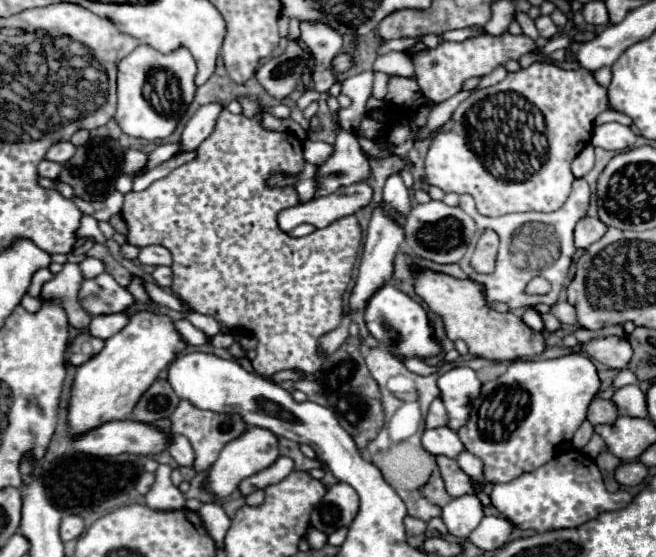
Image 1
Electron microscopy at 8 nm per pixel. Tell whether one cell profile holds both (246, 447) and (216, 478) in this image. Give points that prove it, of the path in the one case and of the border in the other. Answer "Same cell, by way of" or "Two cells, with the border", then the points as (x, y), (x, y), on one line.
Same cell, by way of (234, 465)

